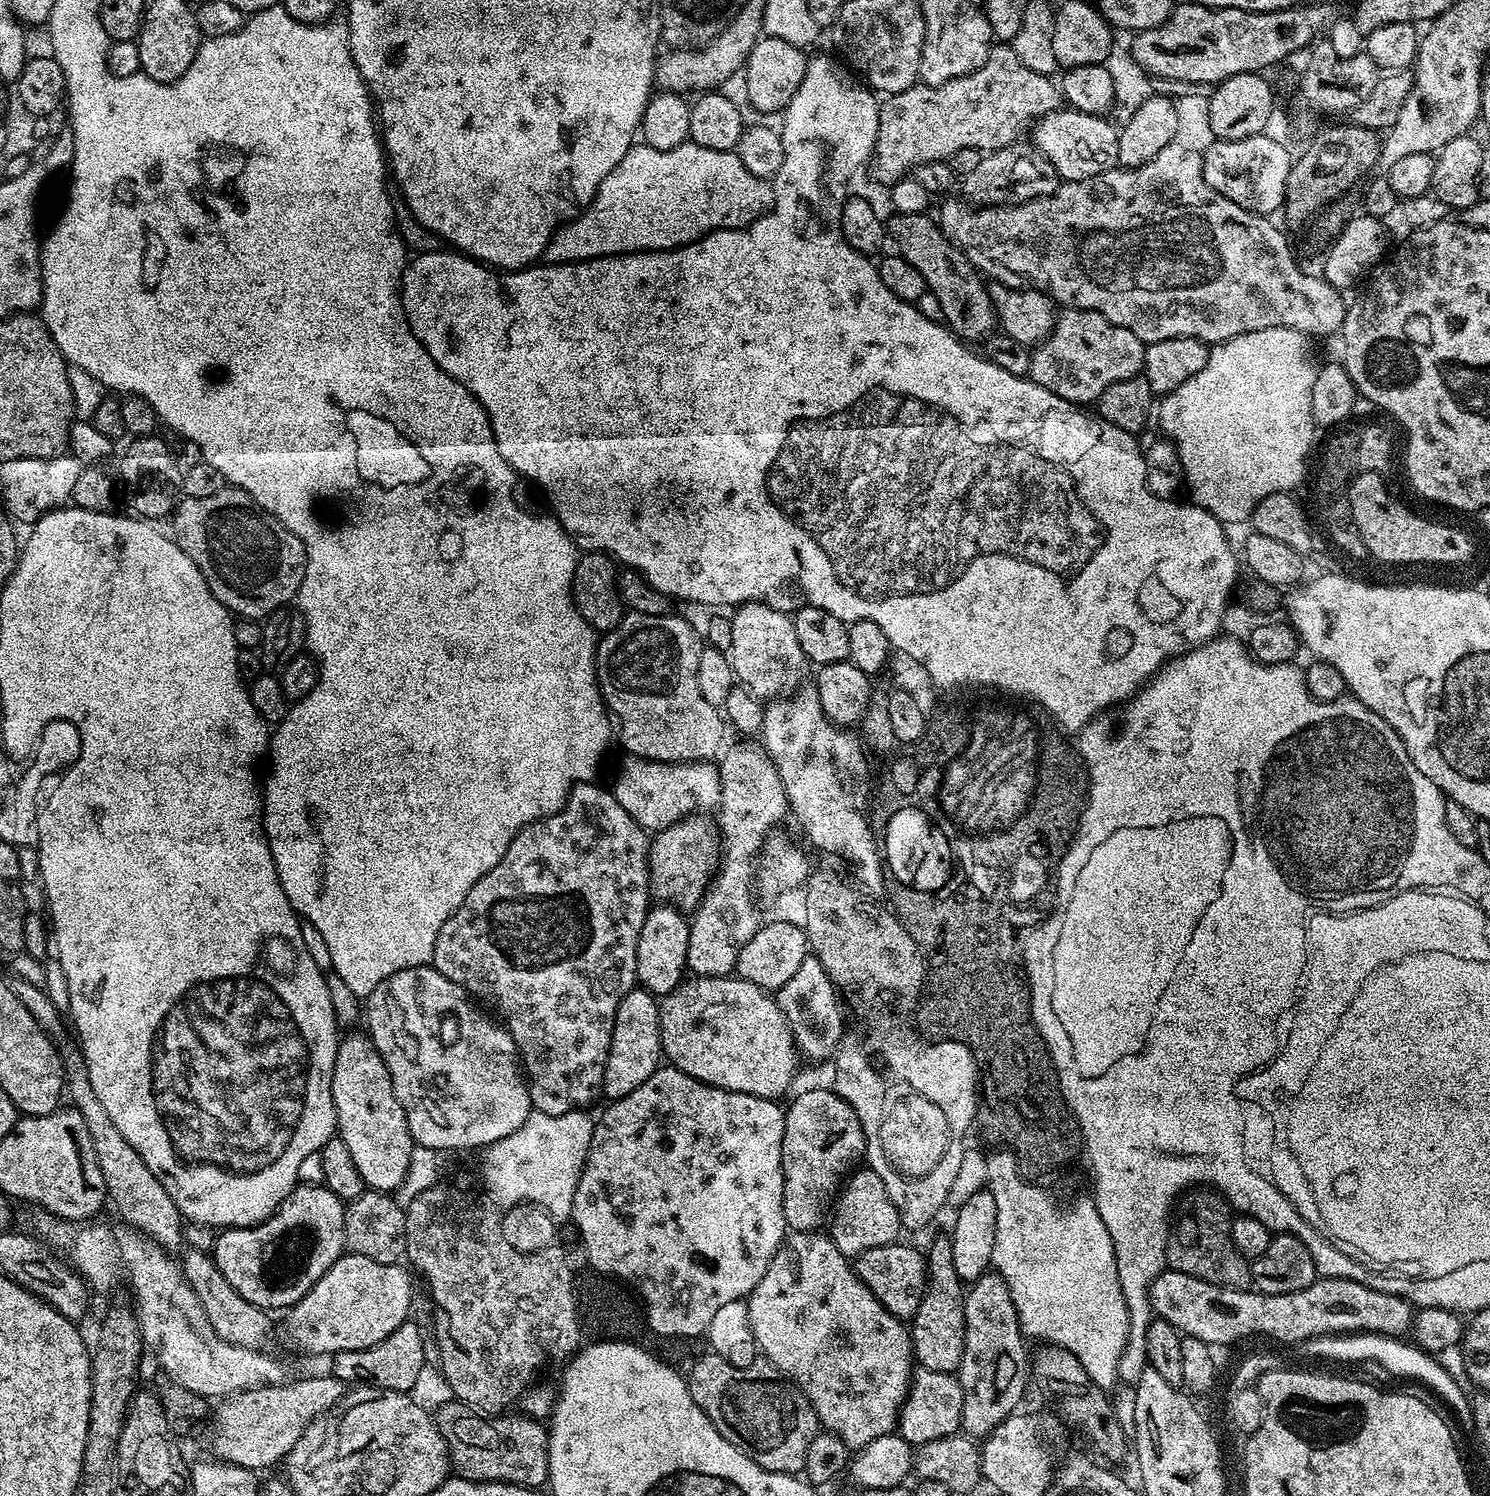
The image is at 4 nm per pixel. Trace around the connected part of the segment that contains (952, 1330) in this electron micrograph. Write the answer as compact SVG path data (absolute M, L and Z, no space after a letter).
M936 1234L932 1245L926 1248L928 1287L916 1315L910 1321L912 1333L912 1355L915 1363L926 1370L955 1373L962 1362L964 1349L964 1296L958 1270L954 1270L952 1237Z

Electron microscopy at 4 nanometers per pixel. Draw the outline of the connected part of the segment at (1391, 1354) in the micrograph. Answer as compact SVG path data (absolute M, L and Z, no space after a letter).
M1353 1333L1341 1336L1317 1337L1311 1341L1310 1346L1313 1352L1320 1358L1340 1362L1359 1362L1359 1364L1376 1361L1384 1370L1388 1372L1389 1377L1410 1378L1418 1380L1431 1390L1438 1394L1455 1412L1459 1422L1466 1430L1472 1427L1472 1408L1467 1398L1464 1396L1461 1388L1450 1376L1449 1372L1435 1360L1433 1355L1427 1353L1424 1349L1417 1348L1413 1343L1404 1343L1403 1339L1391 1336L1382 1336L1376 1333Z

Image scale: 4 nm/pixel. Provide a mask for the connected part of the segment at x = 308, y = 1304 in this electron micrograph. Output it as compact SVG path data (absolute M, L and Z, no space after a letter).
M351 1254L341 1256L297 1304L287 1309L289 1338L302 1351L313 1352L316 1356L323 1352L335 1354L346 1350L366 1350L382 1342L382 1338L394 1334L411 1313L408 1311L412 1308L412 1280L404 1267L403 1263L383 1264Z

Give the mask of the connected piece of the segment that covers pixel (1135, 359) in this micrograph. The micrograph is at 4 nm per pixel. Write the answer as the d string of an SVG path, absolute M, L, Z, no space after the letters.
M1065 307L1056 317L1052 333L1031 349L1027 375L1038 386L1077 406L1099 401L1106 386L1126 382L1144 371L1144 341L1133 332L1085 308Z

